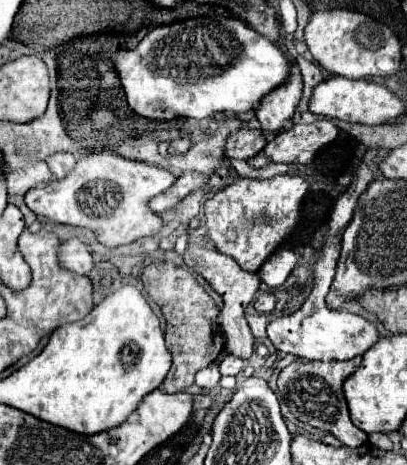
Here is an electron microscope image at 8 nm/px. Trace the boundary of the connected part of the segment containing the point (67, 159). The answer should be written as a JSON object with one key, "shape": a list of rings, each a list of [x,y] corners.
{"shape":[[[53,154],[51,158],[45,160],[47,166],[51,168],[51,172],[61,180],[69,174],[69,170],[75,166],[75,158],[71,154]]]}

